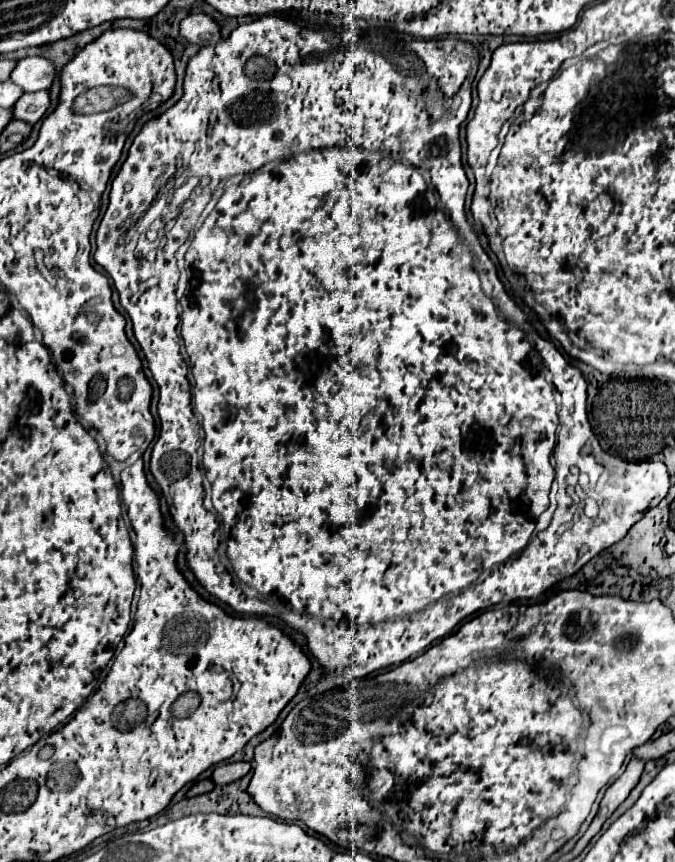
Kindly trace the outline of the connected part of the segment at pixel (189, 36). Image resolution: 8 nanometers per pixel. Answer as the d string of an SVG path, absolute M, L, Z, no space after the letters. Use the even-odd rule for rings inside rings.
M190 14L180 24L180 34L192 44L218 44L220 26L206 14Z

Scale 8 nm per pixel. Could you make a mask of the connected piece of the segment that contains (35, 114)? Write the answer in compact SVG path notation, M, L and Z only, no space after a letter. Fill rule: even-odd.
M26 92L14 104L14 118L36 124L46 114L48 108L50 108L50 92L32 92L32 94Z

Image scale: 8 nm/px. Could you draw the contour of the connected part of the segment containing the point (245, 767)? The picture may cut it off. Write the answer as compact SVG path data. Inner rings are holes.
M232 762L232 764L224 764L218 766L212 772L212 782L214 784L230 784L234 780L240 780L244 774L248 774L252 770L250 762Z

